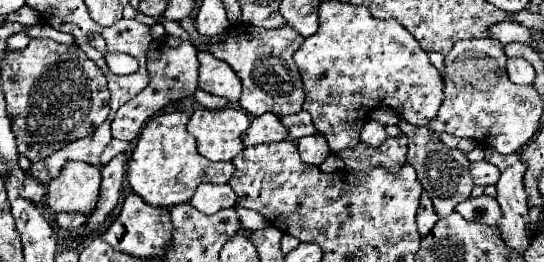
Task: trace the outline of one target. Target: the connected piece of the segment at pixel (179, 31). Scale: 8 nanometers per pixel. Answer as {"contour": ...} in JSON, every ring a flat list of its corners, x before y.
{"contour":[[162,16,158,18,158,22,162,22,162,24,164,24,164,28,166,28,166,32,168,32,168,34,174,34,174,36,184,38,184,40,188,40,188,38,190,38,190,36,188,36,188,32,186,32,178,22,168,22,168,20,164,20]]}

